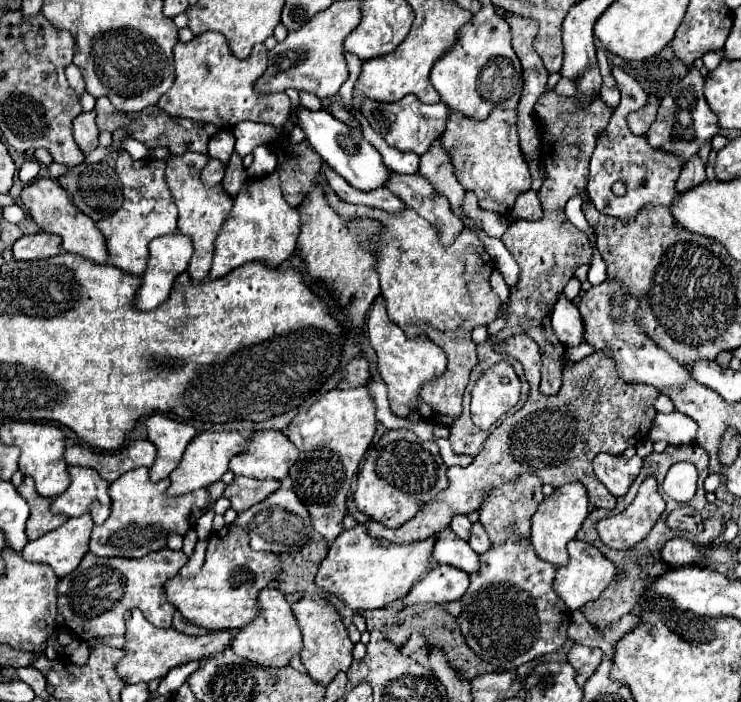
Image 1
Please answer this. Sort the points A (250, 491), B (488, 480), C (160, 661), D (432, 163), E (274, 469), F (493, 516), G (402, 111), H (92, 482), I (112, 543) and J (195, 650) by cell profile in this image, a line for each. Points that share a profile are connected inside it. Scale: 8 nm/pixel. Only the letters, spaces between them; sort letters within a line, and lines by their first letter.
A
B
C J
D
E
F
G
H
I

